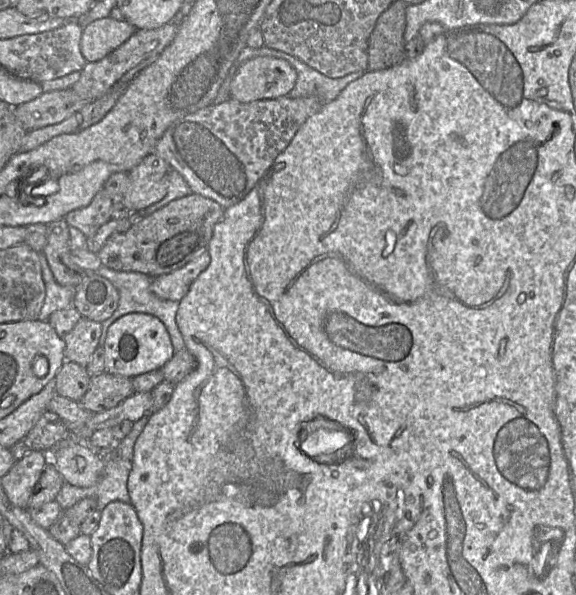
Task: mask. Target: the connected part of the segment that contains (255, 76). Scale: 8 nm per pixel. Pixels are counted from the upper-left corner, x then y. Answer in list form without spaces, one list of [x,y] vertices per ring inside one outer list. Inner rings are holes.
[[[260,56],[244,62],[230,84],[230,98],[241,103],[276,99],[287,95],[295,85],[296,70],[286,61]]]

